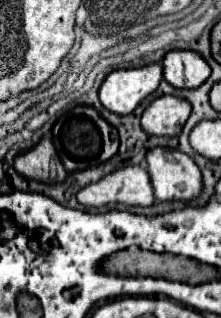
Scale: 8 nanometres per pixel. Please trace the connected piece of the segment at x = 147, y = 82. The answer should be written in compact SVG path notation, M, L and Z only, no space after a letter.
M149 63L145 67L111 71L99 89L101 103L113 113L131 113L149 93L159 87L163 79L161 69L163 67L159 63Z

